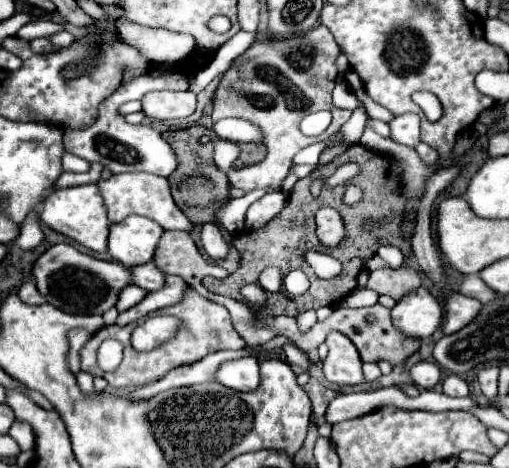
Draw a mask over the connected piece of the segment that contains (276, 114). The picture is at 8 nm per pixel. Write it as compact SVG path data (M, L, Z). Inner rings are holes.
M323 25L303 33L301 37L287 41L255 41L243 55L239 55L227 73L217 85L217 101L213 105L211 121L223 117L241 117L259 125L267 135L267 157L259 165L250 165L227 171L231 187L253 191L263 187L280 187L291 169L293 157L307 145L325 141L339 127L349 121L351 111L337 109L331 103L331 91L337 77L337 55L339 45L335 43L329 29ZM309 77L317 77L317 87L311 87ZM327 109L333 115L333 121L325 133L319 137L305 137L299 131L299 123L307 113Z

